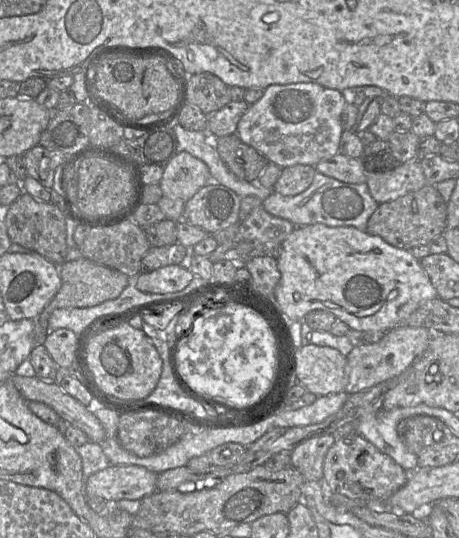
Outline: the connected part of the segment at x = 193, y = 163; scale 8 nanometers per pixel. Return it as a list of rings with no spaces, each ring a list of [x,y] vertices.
[[[180,152],[165,166],[160,181],[163,196],[187,201],[212,181],[208,166],[188,152]]]

